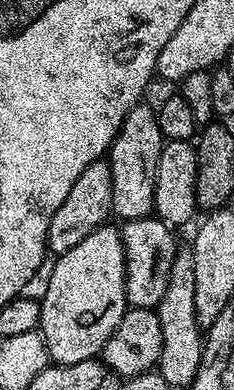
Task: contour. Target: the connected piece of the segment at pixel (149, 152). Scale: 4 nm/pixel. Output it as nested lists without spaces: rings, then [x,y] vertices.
[[[140,102],[123,120],[121,130],[109,149],[109,163],[113,178],[111,210],[120,221],[136,220],[152,215],[155,210],[155,187],[157,186],[157,162],[161,162],[164,146],[161,126],[154,107]]]

